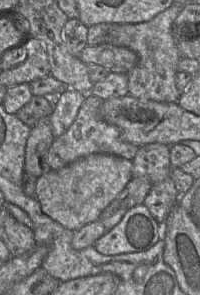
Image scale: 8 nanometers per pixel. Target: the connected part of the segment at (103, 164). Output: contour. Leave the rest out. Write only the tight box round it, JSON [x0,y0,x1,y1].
[35,153,132,231]

